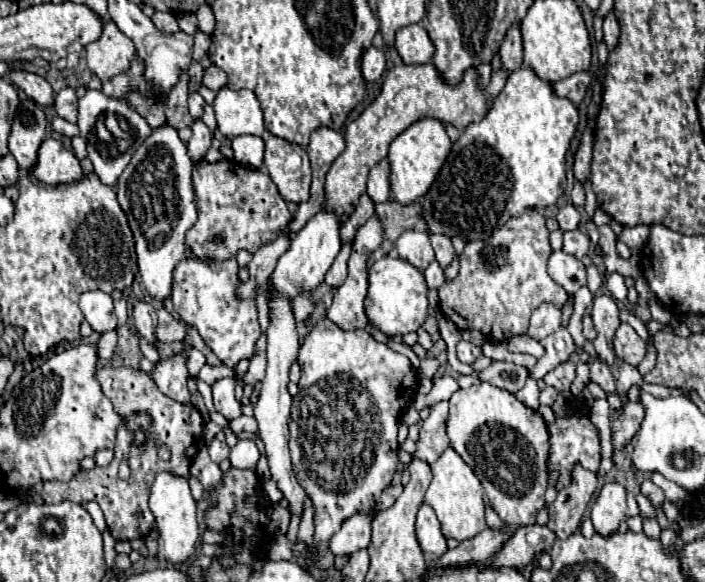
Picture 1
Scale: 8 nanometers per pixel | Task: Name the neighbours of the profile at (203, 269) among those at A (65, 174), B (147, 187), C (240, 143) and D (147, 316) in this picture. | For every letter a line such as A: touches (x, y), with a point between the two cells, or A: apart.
A: apart
B: touches (172, 275)
C: apart
D: apart

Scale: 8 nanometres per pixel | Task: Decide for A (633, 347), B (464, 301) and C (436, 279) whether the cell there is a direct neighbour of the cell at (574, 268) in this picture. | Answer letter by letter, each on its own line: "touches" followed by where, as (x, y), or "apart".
A: apart
B: touches (554, 280)
C: apart

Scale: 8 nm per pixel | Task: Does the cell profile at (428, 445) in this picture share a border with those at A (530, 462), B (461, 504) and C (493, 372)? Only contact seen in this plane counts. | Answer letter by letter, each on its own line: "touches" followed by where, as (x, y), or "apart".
A: touches (446, 424)
B: touches (439, 456)
C: apart

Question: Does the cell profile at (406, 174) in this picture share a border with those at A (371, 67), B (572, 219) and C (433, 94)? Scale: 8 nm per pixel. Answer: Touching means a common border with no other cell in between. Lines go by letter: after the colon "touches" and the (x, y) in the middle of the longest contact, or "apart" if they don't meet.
A: apart
B: apart
C: touches (409, 126)

